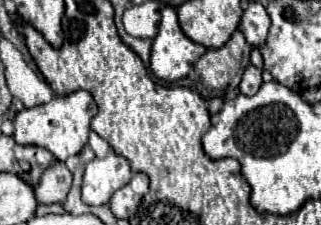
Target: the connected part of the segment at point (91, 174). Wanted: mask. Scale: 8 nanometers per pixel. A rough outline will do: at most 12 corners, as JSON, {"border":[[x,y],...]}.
{"border":[[110,151],[86,165],[82,201],[106,205],[130,181],[126,157]]}

